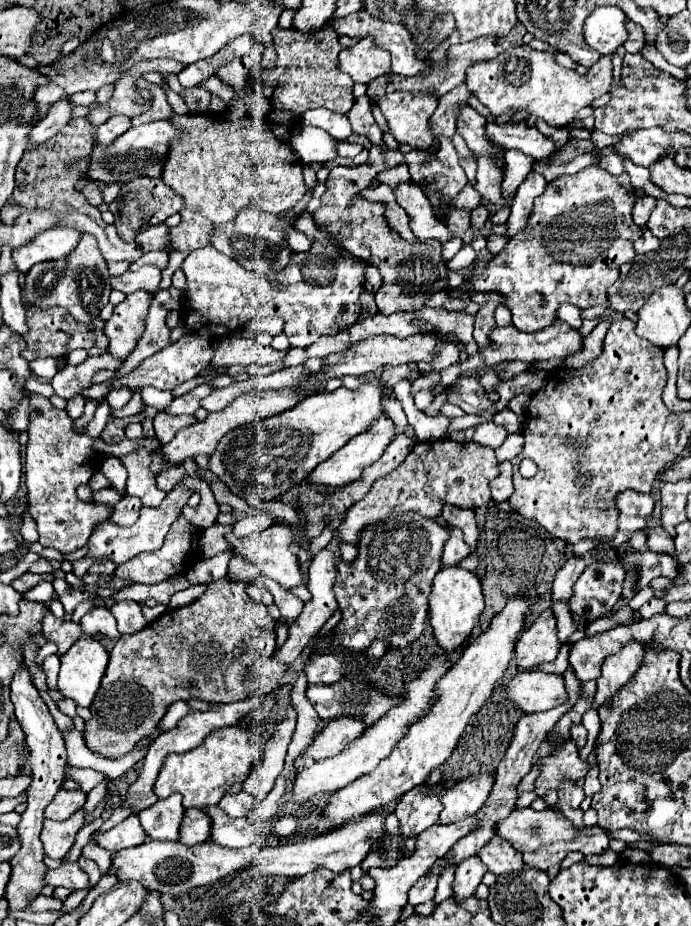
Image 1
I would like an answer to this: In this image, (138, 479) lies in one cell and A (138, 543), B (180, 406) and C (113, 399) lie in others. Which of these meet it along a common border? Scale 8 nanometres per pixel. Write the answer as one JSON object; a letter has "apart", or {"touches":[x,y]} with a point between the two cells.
{"A":{"touches":[156,503]},"B":"apart","C":"apart"}

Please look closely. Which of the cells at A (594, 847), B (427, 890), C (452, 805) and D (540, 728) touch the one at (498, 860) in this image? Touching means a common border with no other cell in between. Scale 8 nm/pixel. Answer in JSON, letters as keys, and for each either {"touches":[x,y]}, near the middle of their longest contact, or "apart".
{"A":{"touches":[512,846]},"B":"apart","C":"apart","D":{"touches":[484,844]}}

